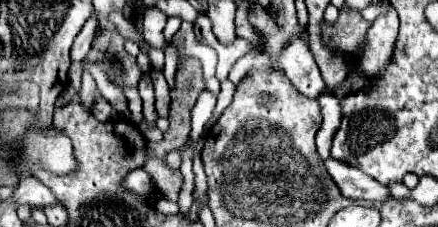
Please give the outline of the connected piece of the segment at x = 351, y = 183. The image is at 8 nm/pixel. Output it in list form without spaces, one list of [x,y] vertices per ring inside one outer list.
[[[326,159],[324,167],[332,181],[338,185],[340,193],[348,199],[366,199],[366,201],[388,201],[390,189],[372,181],[372,177],[360,173],[360,169],[352,169],[350,165],[340,165],[340,161]]]

